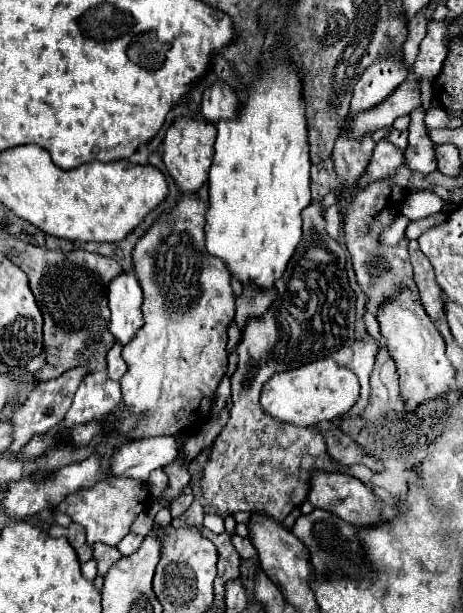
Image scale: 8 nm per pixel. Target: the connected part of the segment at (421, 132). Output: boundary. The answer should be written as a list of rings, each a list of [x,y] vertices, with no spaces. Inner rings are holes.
[[[423,109],[411,113],[411,125],[409,125],[409,145],[405,151],[405,163],[409,169],[421,171],[421,173],[433,173],[437,169],[435,159],[435,143],[431,141],[427,127],[423,123]]]

